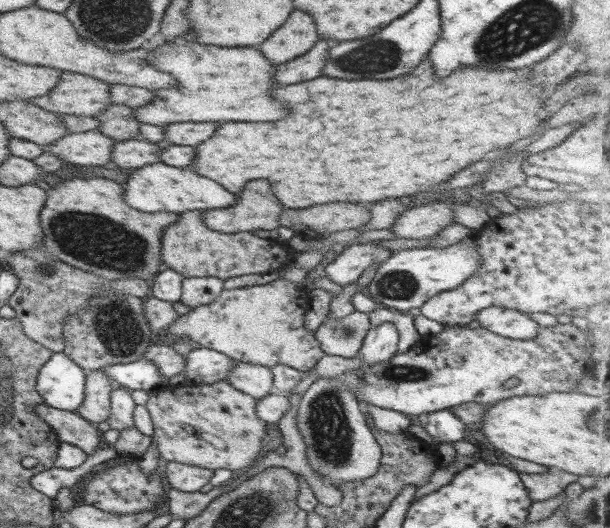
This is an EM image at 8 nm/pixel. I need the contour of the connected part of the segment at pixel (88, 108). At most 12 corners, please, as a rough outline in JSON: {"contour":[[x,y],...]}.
{"contour":[[61,71],[59,83],[29,100],[55,114],[100,116],[109,83]]}

